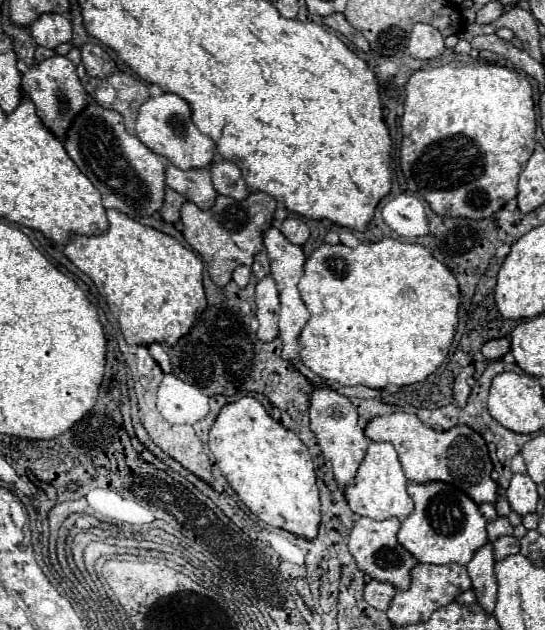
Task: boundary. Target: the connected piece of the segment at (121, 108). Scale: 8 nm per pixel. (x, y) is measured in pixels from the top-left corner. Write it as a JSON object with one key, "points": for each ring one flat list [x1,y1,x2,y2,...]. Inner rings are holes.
{"points":[[115,71,107,81,117,91,117,99,109,105,109,109,121,113,127,131,135,135,135,119,137,119,139,107,149,99,147,85,123,71]]}

